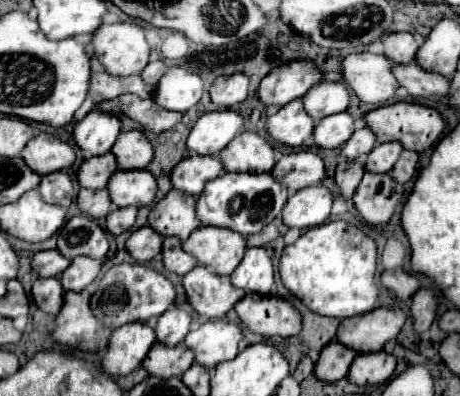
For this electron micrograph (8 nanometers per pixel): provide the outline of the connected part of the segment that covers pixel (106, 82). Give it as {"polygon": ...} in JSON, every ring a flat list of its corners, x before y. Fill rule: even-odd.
{"polygon":[[94,73,92,75,92,87,90,87,90,97,96,103,120,97,124,93,134,93,140,97,152,97,152,87,144,83,142,75,130,75,130,77,120,77,112,73]]}

